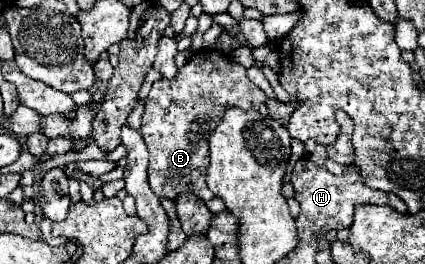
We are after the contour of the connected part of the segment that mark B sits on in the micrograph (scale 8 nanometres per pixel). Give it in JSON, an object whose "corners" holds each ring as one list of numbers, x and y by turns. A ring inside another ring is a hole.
{"corners":[[206,48,196,52,186,64,178,70,178,76,174,80,158,80,152,84,148,92,146,110,142,116,140,134,144,136,144,142,150,152,148,162,148,182,152,192,158,198,170,198,176,200,180,194,194,194,202,200,212,200,214,194,206,186,206,170,208,170,208,136,216,128,216,122,220,122,224,108,238,106,244,110,258,110,262,116,268,116,266,110,266,94,248,80,246,68,240,64,234,64,228,60,226,54,220,54,218,50]]}

